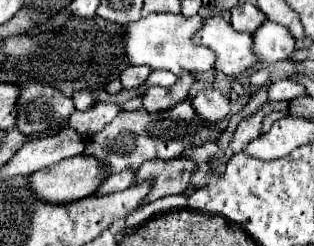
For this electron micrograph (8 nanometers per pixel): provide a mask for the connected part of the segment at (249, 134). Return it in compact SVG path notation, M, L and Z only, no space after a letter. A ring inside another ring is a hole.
M268 102L264 104L256 114L244 118L238 126L238 130L234 132L232 140L230 140L230 148L232 152L240 152L248 142L252 142L254 138L260 136L260 124L262 120L272 114L272 112L282 112L282 110L288 110L288 102Z

